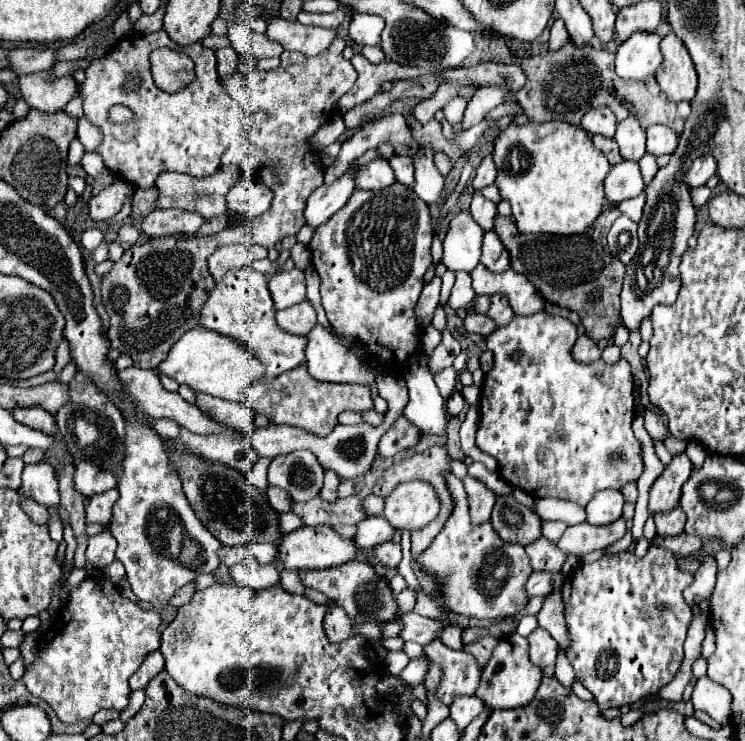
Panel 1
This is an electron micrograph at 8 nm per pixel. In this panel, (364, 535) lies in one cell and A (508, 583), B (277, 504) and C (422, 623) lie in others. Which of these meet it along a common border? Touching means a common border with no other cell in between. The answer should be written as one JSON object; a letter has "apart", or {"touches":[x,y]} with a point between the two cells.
{"A":"apart","B":"apart","C":"apart"}

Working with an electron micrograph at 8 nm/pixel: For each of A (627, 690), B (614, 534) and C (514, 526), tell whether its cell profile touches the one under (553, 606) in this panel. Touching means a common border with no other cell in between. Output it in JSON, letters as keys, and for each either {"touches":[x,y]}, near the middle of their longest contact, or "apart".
{"A":{"touches":[564,618]},"B":"apart","C":"apart"}

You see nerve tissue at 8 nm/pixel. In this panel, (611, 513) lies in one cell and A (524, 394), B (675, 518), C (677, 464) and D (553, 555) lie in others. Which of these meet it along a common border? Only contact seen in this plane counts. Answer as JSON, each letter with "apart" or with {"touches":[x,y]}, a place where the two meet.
{"A":{"touches":[601,490]},"B":"apart","C":"apart","D":"apart"}

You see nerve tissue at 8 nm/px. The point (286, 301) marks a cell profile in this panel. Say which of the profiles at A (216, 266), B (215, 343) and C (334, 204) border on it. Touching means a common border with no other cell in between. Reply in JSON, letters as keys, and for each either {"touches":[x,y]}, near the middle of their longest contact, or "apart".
{"A":"apart","B":"apart","C":"apart"}

